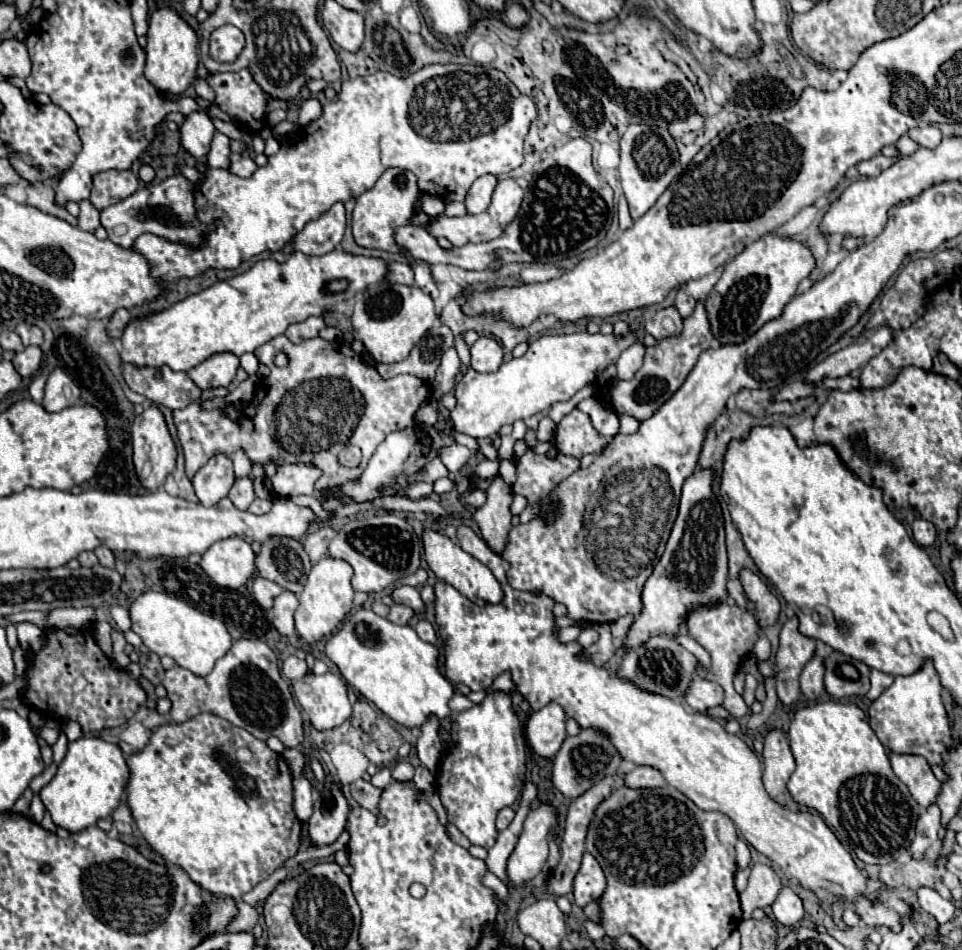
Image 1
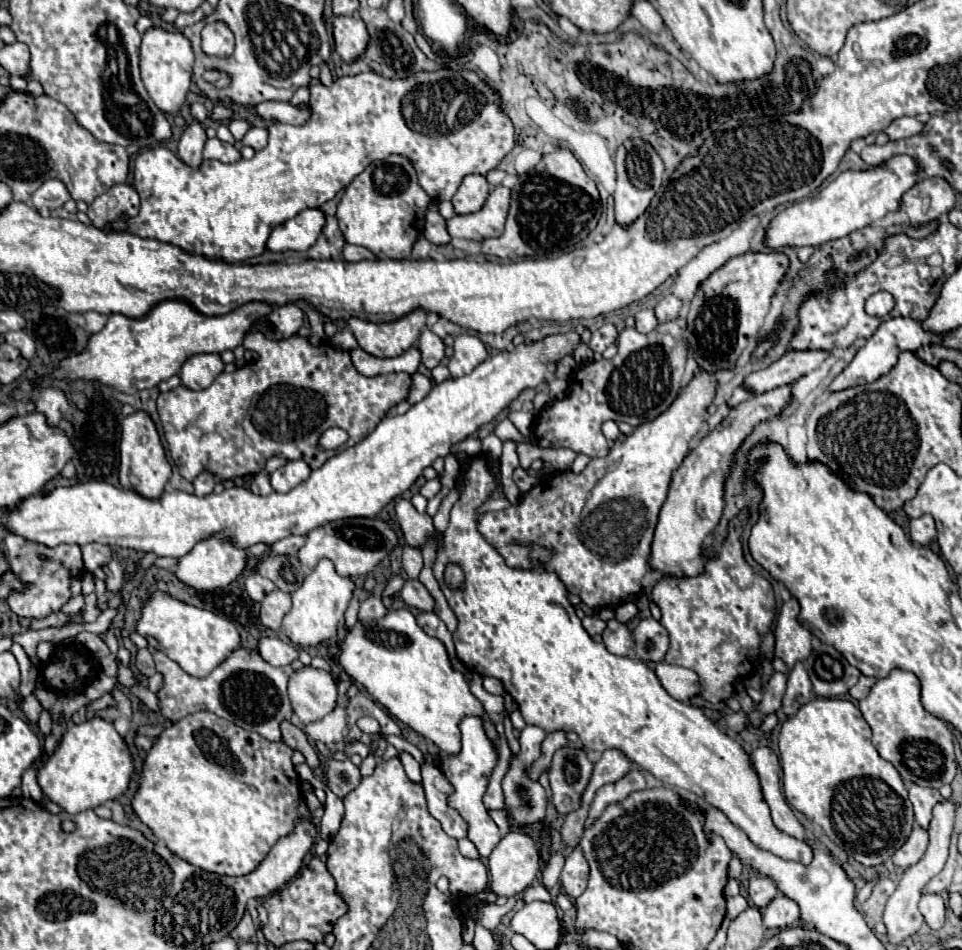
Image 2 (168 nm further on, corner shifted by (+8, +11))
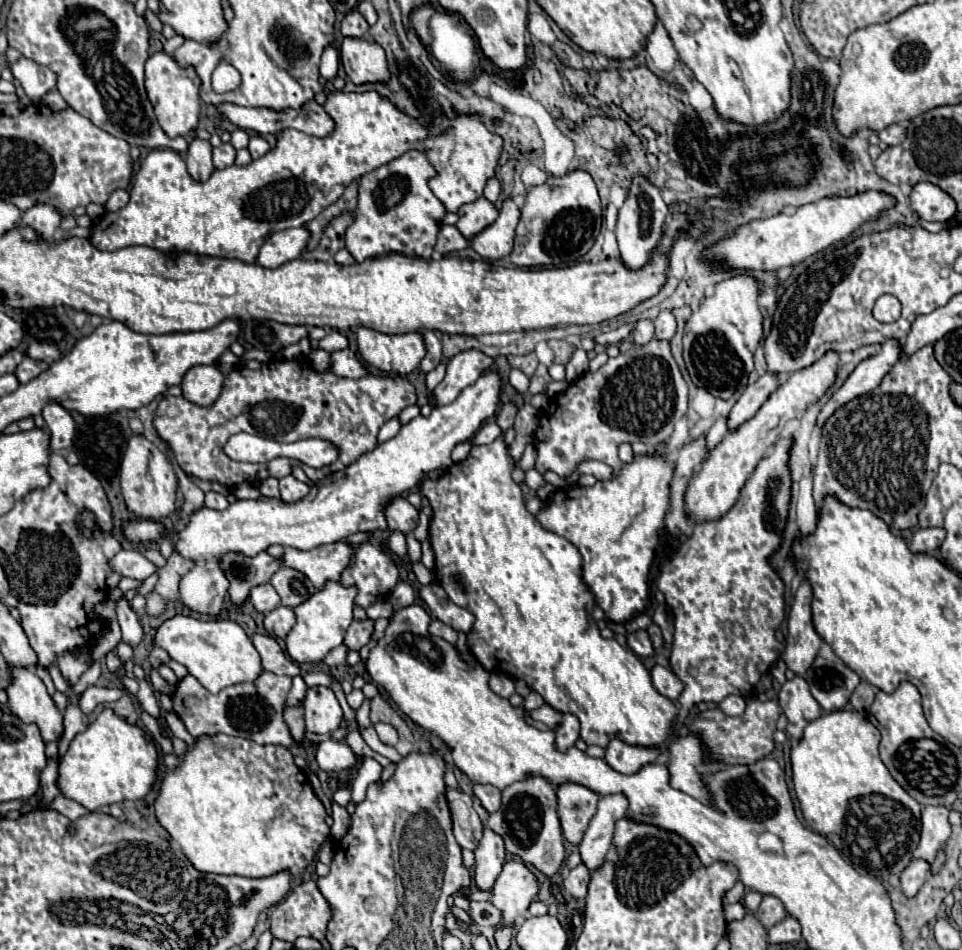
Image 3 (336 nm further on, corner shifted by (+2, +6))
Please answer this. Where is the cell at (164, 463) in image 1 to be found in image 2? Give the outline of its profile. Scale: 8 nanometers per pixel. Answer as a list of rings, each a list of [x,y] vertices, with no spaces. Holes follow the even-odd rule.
[[[135,411],[123,419],[123,435],[121,435],[121,469],[119,481],[123,487],[139,489],[143,497],[159,497],[163,493],[165,483],[171,477],[171,465],[165,457],[165,449],[161,445],[159,433],[155,429],[153,419],[147,411]]]

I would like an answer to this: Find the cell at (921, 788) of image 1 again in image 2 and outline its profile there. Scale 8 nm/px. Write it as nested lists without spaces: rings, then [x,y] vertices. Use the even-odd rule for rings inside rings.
[[[913,783],[909,787],[909,801],[913,803],[913,811],[915,811],[915,821],[927,829],[929,821],[931,821],[931,807],[937,801],[943,801],[943,797],[939,795],[937,789],[929,789],[929,787],[921,787],[917,783]]]

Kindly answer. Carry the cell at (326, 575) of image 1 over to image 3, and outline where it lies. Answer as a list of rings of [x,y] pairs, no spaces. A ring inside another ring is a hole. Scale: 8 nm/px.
[[[327,582],[321,592],[315,592],[307,602],[293,608],[297,622],[285,638],[285,650],[289,658],[297,664],[305,662],[321,662],[325,654],[337,648],[343,642],[343,634],[353,620],[353,600],[357,588],[355,586],[341,586],[339,582]]]

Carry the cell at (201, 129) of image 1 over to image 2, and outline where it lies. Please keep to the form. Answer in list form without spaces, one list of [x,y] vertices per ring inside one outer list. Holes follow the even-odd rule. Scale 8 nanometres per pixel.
[[[191,123],[185,127],[181,139],[179,139],[179,157],[183,163],[191,167],[199,167],[203,161],[203,145],[207,141],[205,129],[201,123]]]

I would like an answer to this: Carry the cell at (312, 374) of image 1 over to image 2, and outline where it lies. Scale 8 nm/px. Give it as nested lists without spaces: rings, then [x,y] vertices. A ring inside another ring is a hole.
[[[255,331],[245,337],[243,347],[255,349],[259,353],[259,359],[235,369],[233,373],[219,375],[207,389],[193,391],[185,385],[179,385],[179,389],[161,393],[157,399],[171,459],[177,465],[181,477],[187,481],[193,481],[203,471],[203,467],[209,467],[211,473],[221,481],[255,475],[265,467],[265,461],[271,455],[285,459],[303,459],[311,469],[319,469],[329,457],[335,455],[335,451],[327,451],[319,445],[323,431],[337,425],[349,433],[345,447],[357,445],[363,441],[363,437],[367,437],[367,433],[371,433],[371,429],[375,429],[375,425],[391,411],[391,407],[407,399],[409,393],[407,373],[365,377],[355,369],[349,351],[333,347],[329,339],[325,339],[321,345],[313,345],[309,337],[301,335],[271,341],[263,333]]]

